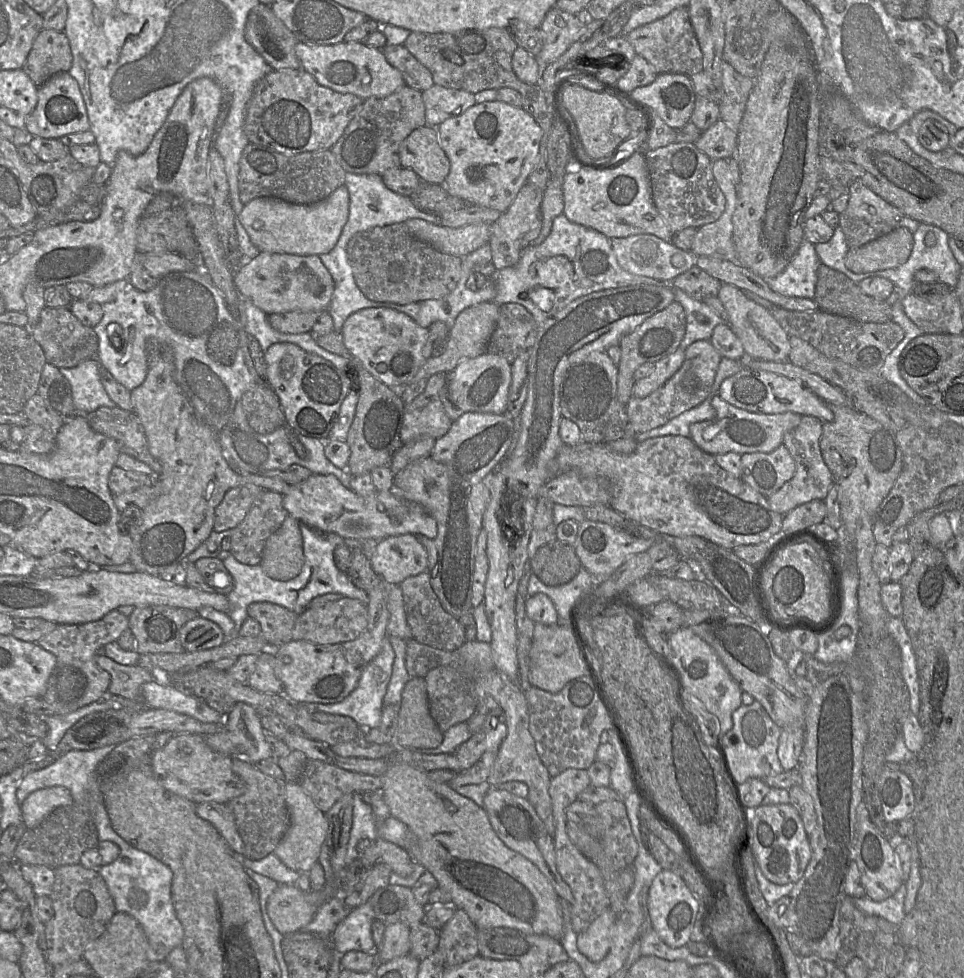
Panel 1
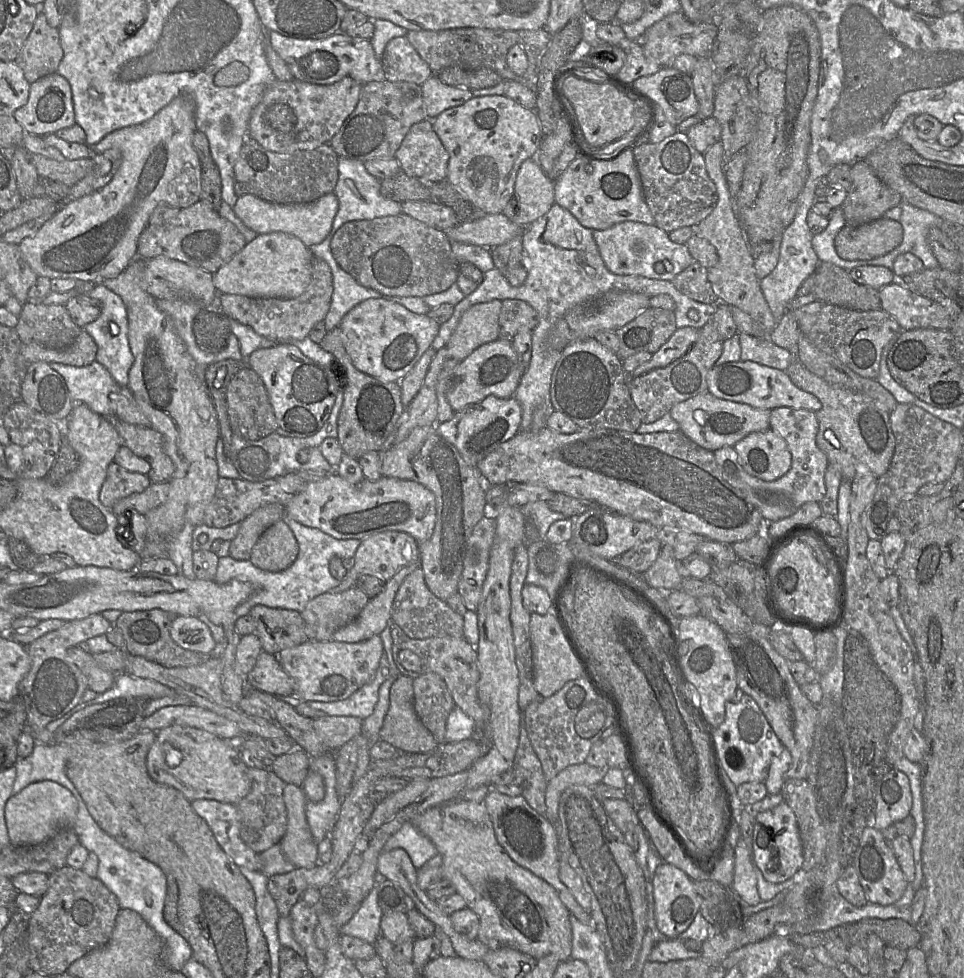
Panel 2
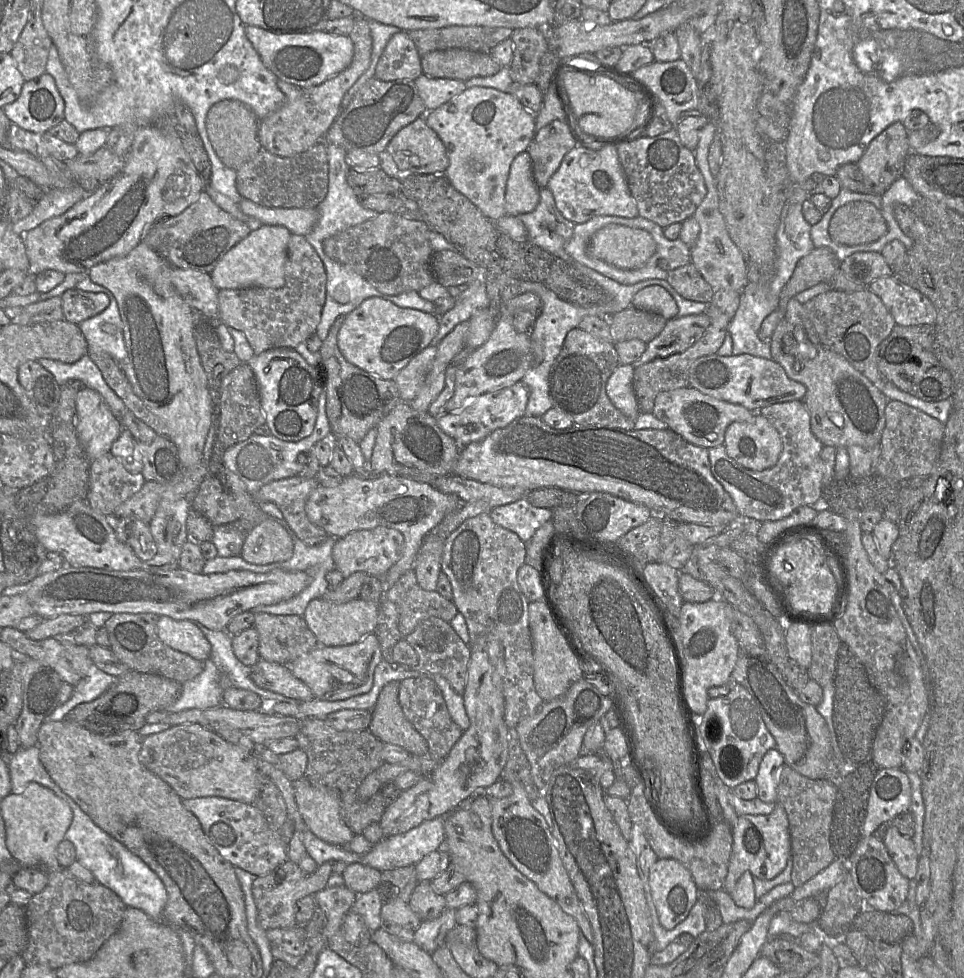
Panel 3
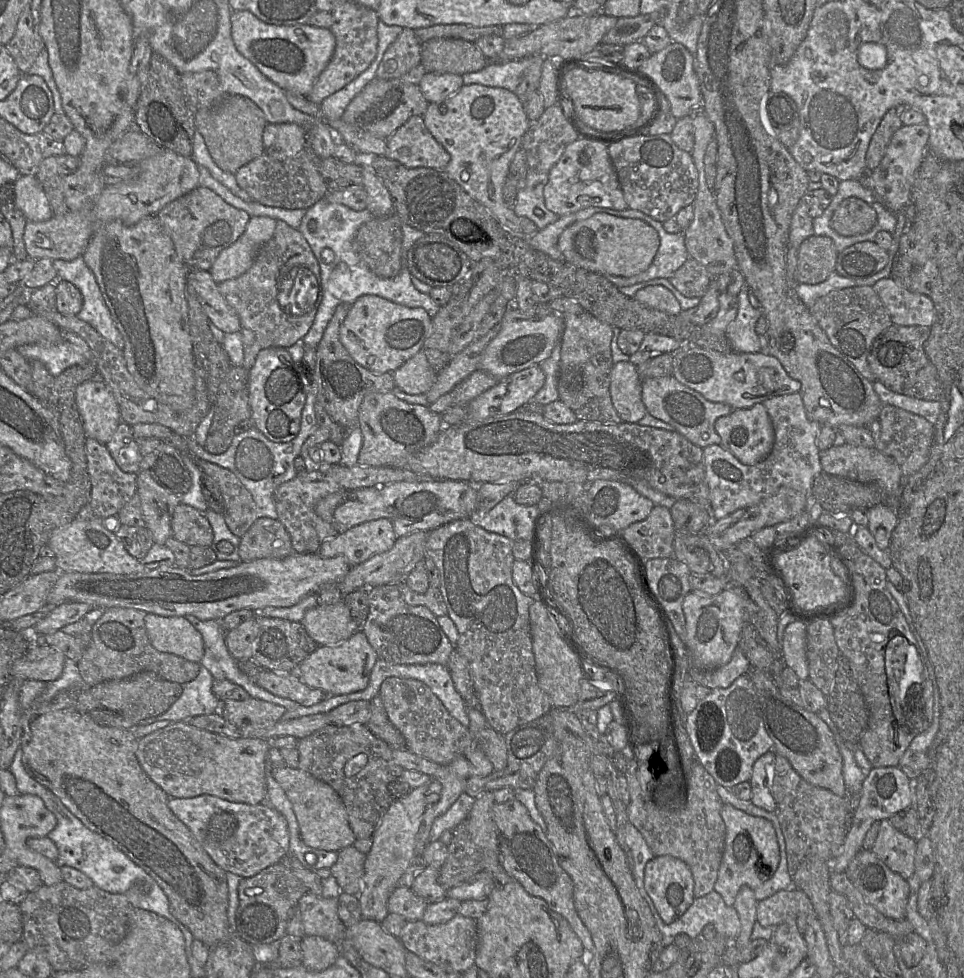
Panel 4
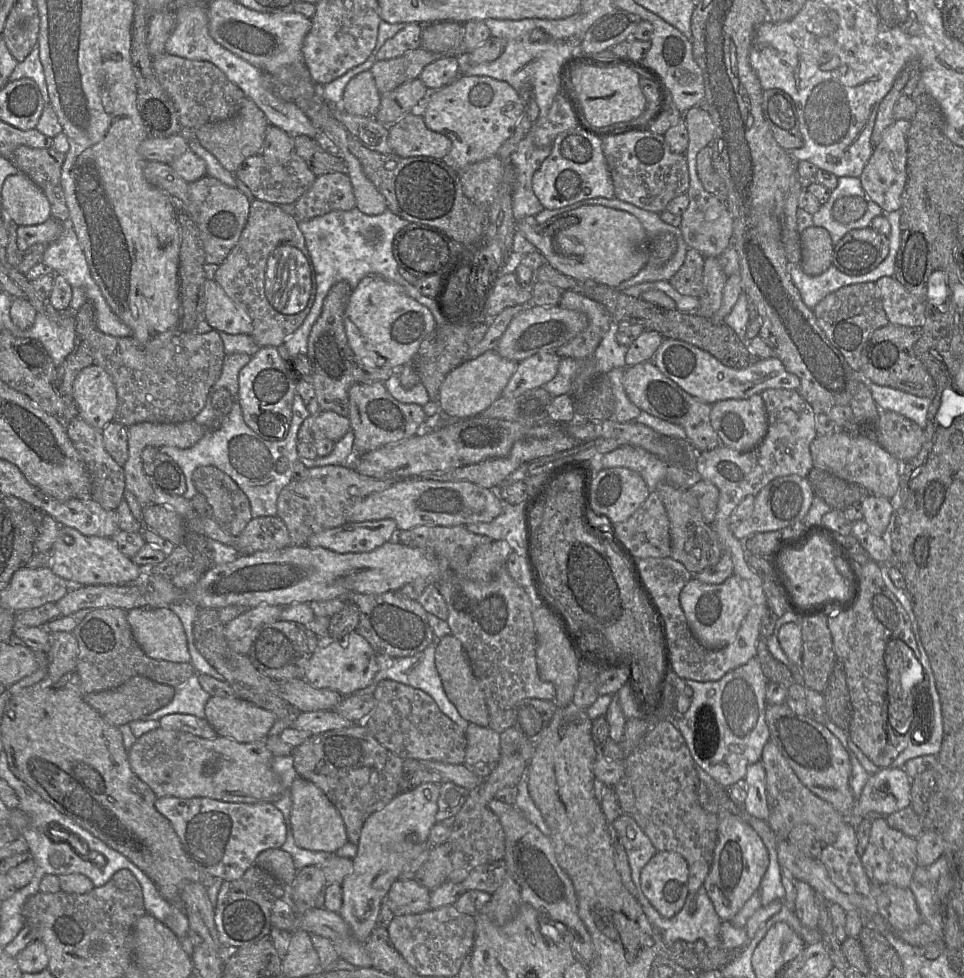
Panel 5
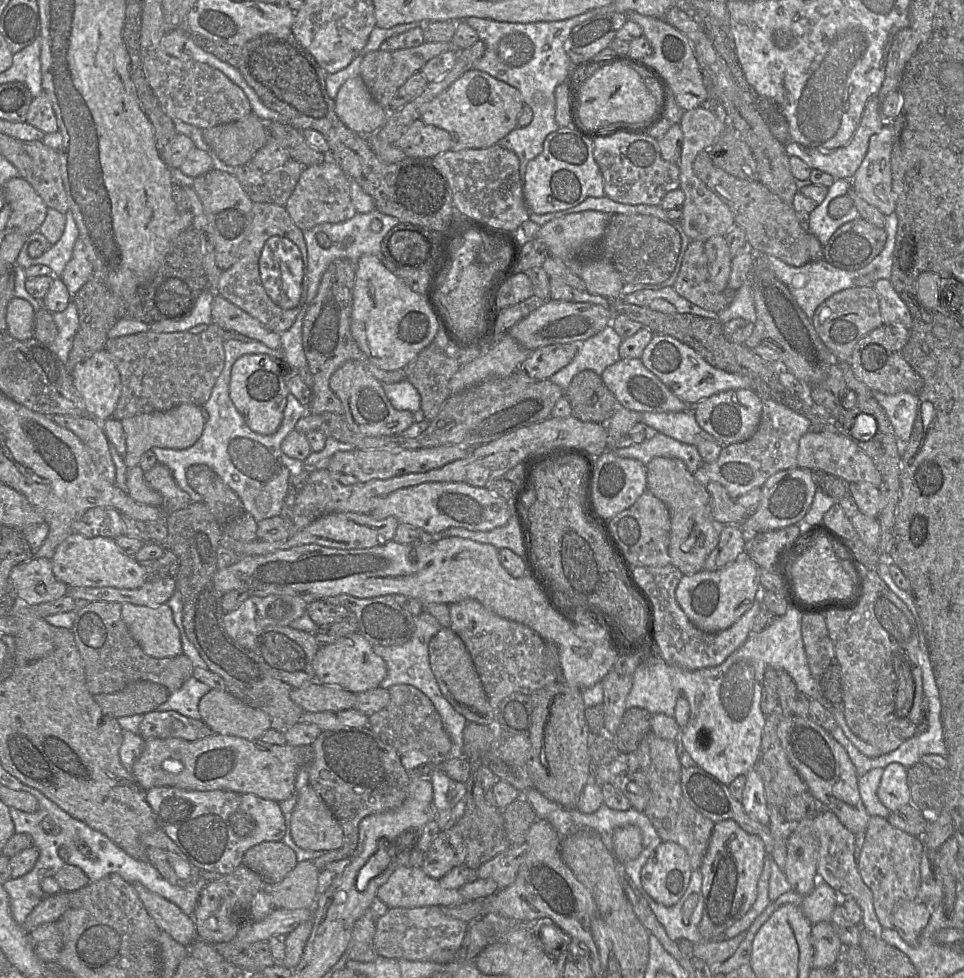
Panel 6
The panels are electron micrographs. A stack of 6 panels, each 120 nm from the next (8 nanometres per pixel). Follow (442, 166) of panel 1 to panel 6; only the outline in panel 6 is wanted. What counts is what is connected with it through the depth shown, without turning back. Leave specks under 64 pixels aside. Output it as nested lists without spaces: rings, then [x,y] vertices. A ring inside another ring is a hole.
[[[415,120],[394,144],[409,158],[433,158],[451,149],[448,131]]]

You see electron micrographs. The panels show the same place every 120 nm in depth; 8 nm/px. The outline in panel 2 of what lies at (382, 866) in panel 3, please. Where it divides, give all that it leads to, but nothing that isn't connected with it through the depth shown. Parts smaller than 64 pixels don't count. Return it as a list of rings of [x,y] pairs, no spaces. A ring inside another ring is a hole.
[[[408,820],[385,842],[382,851],[401,848],[407,852],[416,869],[437,855],[433,842]]]

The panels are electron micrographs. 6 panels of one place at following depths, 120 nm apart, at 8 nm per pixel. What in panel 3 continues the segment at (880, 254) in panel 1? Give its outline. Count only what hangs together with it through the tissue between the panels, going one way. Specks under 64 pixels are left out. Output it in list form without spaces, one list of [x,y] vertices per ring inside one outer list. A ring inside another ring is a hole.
[[[852,201],[839,207],[829,223],[831,239],[840,245],[856,246],[877,241],[887,233],[879,209],[866,201]]]

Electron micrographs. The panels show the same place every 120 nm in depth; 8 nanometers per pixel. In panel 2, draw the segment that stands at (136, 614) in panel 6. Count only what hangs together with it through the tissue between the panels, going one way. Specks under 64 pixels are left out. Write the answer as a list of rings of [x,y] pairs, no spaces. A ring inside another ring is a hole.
[[[177,616],[171,624],[170,636],[180,647],[206,655],[217,645],[209,627],[194,616]]]

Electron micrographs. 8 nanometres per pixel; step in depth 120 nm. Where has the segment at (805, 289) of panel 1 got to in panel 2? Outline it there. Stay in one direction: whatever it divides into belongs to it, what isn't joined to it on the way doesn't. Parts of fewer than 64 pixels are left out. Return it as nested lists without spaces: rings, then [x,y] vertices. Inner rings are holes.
[[[803,190],[796,199],[796,212],[793,221],[785,227],[782,233],[780,251],[776,267],[763,279],[759,281],[764,298],[776,320],[778,320],[788,309],[789,303],[797,296],[797,292],[804,280],[814,273],[820,262],[813,247],[813,234],[807,225],[808,211],[813,207],[815,201],[809,196],[803,198]]]

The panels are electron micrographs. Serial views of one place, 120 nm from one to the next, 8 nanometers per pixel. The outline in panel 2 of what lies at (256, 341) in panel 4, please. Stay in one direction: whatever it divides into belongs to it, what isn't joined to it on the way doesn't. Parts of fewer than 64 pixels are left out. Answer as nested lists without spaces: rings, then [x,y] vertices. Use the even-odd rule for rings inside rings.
[[[313,257],[311,281],[300,296],[293,299],[251,298],[236,294],[217,293],[217,305],[230,319],[251,327],[258,335],[279,343],[303,340],[311,329],[323,321],[329,311],[333,292],[329,265],[321,258]]]

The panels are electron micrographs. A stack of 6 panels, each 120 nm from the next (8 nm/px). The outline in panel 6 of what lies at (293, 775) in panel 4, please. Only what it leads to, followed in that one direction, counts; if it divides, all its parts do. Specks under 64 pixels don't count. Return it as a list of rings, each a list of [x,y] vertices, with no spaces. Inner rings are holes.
[[[310,785],[296,794],[297,803],[290,819],[293,841],[309,851],[341,848],[343,829],[326,803]]]

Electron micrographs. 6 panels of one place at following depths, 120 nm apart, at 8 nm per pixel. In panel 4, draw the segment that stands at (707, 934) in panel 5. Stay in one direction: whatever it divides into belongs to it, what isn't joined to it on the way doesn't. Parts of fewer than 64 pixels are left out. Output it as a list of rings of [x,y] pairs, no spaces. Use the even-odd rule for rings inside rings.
[[[714,890],[703,897],[695,898],[687,911],[670,924],[663,922],[652,899],[643,898],[655,919],[664,947],[672,944],[681,933],[696,939],[707,924],[713,924],[718,936],[729,942],[734,942],[741,932],[742,926],[736,909],[726,905],[722,896]]]

